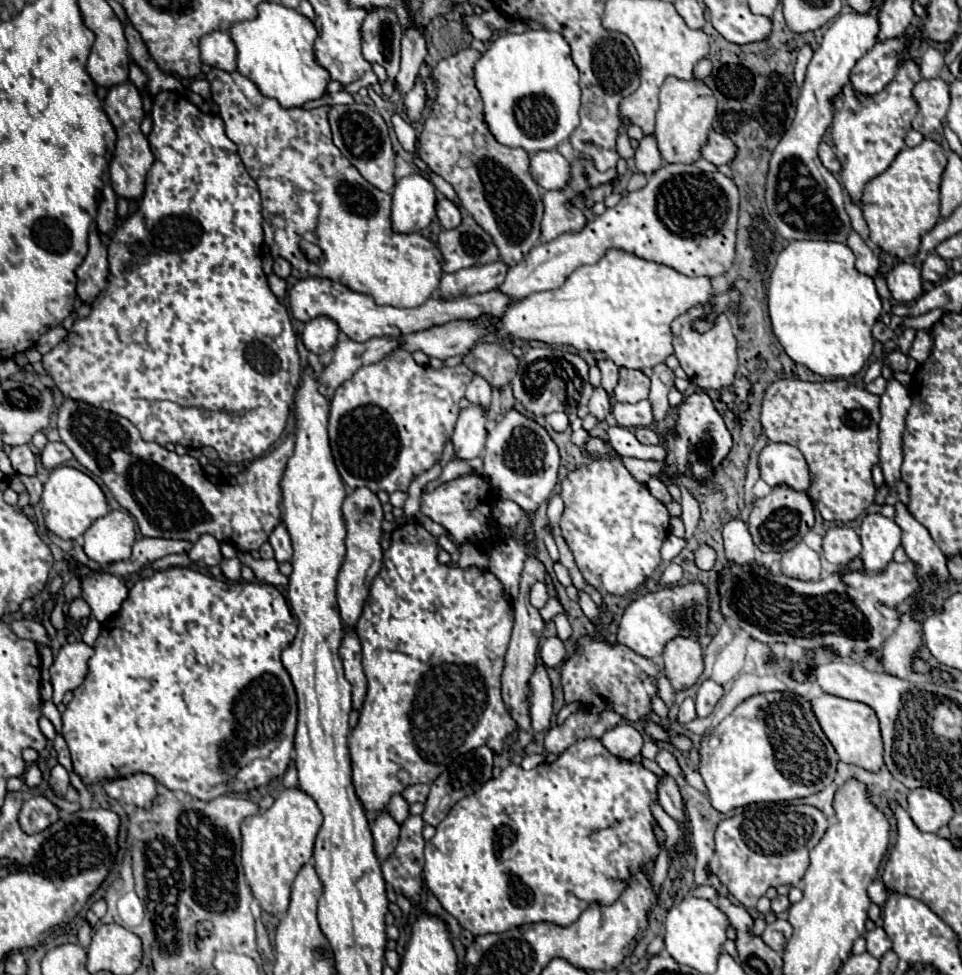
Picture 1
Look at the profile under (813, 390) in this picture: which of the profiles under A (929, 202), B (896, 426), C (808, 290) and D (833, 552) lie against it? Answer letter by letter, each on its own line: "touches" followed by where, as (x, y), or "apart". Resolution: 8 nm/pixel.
A: apart
B: touches (878, 430)
C: touches (838, 378)
D: touches (841, 523)

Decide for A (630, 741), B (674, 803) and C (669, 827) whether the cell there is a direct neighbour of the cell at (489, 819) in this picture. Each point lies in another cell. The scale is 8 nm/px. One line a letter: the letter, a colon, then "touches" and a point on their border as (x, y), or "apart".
A: touches (612, 753)
B: touches (656, 787)
C: touches (651, 810)

